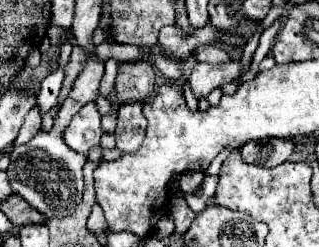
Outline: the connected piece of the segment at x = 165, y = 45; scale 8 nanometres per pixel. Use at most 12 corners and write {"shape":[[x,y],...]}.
{"shape":[[165,26],[159,46],[173,58],[187,58],[199,46],[189,40],[191,30]]}

